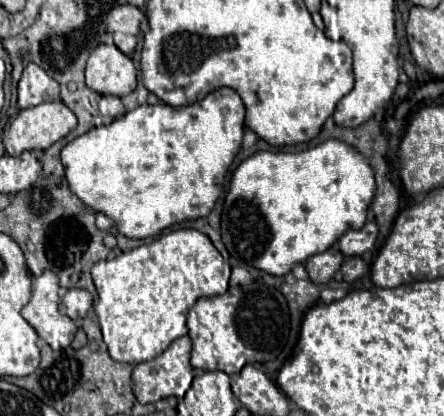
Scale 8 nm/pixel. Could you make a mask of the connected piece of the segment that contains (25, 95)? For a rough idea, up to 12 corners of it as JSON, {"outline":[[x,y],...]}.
{"outline":[[29,64],[17,86],[19,108],[59,100],[59,84]]}

